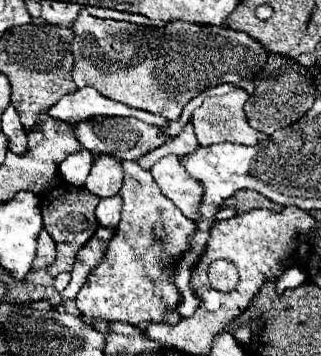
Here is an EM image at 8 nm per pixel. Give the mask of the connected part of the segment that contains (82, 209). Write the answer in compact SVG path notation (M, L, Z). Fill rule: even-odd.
M62 182L62 186L50 190L44 198L42 198L42 216L44 216L44 228L52 234L56 246L58 246L58 254L54 264L50 264L48 272L50 276L58 276L60 272L72 272L74 260L76 260L76 252L88 242L88 238L94 236L96 228L98 228L98 220L96 220L96 204L98 204L98 196L86 192L84 188L78 186L70 186L68 182Z

